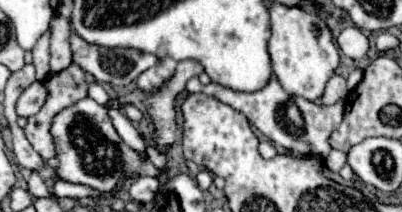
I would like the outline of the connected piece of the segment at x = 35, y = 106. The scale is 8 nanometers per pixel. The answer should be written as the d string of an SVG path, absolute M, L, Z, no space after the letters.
M36 82L26 88L18 100L18 106L16 106L16 112L18 116L32 116L36 114L40 108L42 108L42 102L46 98L46 92L42 90L42 86L38 86Z

